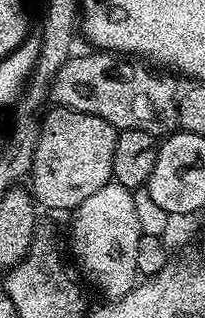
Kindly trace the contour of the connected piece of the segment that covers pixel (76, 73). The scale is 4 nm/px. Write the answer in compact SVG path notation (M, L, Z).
M90 50L87 56L71 55L70 60L56 70L49 99L54 100L57 107L104 118L104 122L119 130L148 130L148 134L165 138L179 131L180 87L173 79L177 80L165 71L155 70L149 63L113 52Z

